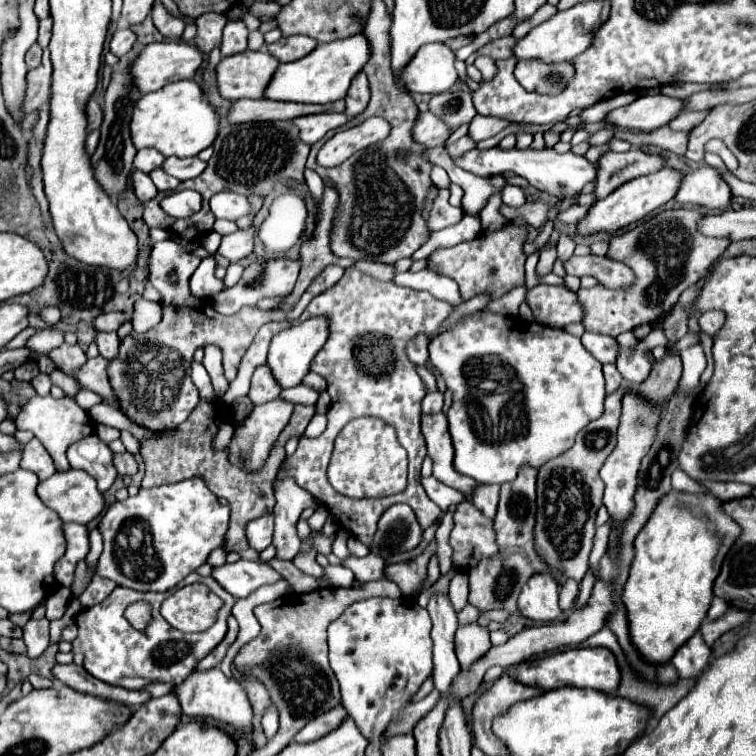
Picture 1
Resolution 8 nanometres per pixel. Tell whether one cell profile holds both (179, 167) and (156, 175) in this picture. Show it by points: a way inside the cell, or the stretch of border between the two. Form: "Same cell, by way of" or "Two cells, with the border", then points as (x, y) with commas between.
Two cells, with the border (161, 168), (167, 174), (169, 174), (169, 176), (178, 178), (181, 181)

